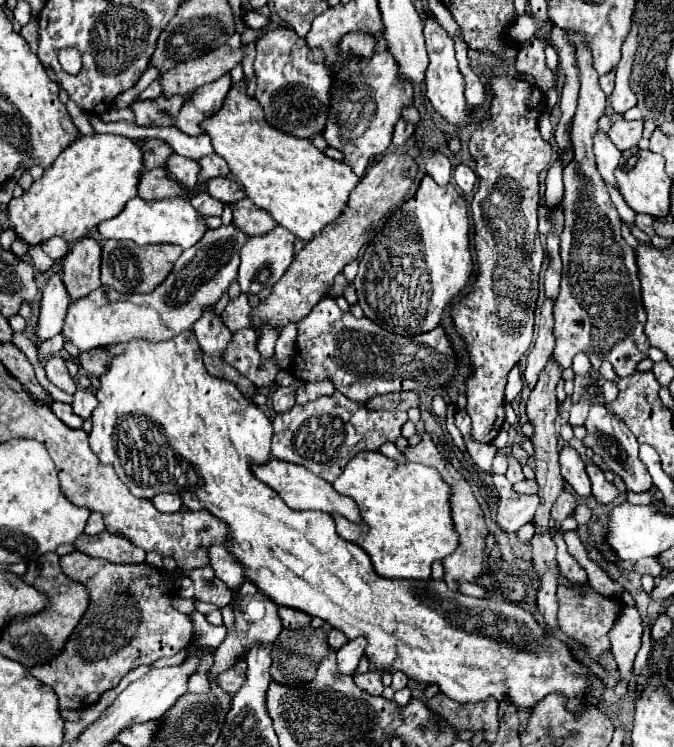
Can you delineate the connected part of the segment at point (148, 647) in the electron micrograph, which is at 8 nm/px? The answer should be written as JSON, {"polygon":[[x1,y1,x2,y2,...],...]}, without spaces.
{"polygon":[[73,551,65,557,61,557,61,569,67,577,73,581,81,581,91,595,91,605,87,613,83,615,79,627,69,637,63,653,49,663,49,669,31,669,31,675,35,675,39,681,49,685,57,697,61,709,75,709,81,711,87,705,93,705,101,699,101,695,113,687,119,685,119,681,133,669,141,665,153,665,161,657,171,657,191,645,193,641,193,623,191,617,185,613,179,613,173,607,175,597,175,583,173,579,161,581,147,563,137,565,115,565,105,559,89,557,87,553]]}

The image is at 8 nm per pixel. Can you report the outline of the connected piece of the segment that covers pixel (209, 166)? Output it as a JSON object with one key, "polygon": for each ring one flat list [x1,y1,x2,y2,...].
{"polygon":[[217,155,201,157,199,165,201,165,201,181,199,181,199,185,205,185,211,177,219,177,219,175,229,177,231,175,231,169,227,169,227,161,217,157]]}

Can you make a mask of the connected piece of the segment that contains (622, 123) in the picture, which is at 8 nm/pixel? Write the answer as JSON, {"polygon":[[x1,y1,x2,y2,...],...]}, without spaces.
{"polygon":[[619,119,619,121,613,123,609,137,617,145,617,149,621,149,621,151,637,147,639,141,643,139,643,121,641,119,639,121]]}

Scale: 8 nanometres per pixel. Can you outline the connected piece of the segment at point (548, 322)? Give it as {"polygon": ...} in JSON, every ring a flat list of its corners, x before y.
{"polygon":[[545,299,541,305,539,313,539,329,537,329,537,339,535,345,527,357,527,365,523,371,523,377,529,387,535,387,537,377,541,369,545,367,549,355,553,353,555,347,555,337,553,337,553,299]]}

